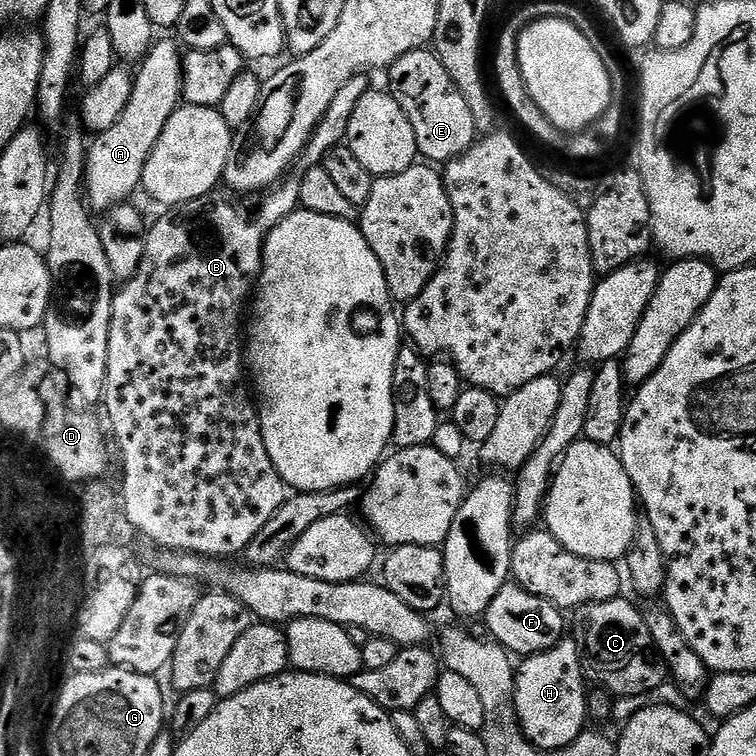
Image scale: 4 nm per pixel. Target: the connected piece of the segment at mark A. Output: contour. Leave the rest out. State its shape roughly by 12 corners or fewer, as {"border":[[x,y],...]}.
{"border":[[153,43],[122,118],[91,141],[93,213],[129,203],[181,107],[182,48]]}

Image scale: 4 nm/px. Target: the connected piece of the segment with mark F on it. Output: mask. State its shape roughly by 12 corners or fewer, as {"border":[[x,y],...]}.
{"border":[[505,584],[487,635],[520,658],[566,636],[565,613]]}

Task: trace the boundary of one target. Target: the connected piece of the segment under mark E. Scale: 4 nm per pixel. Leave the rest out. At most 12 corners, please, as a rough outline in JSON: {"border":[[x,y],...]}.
{"border":[[435,51],[402,54],[387,91],[416,151],[443,166],[470,150],[474,114]]}

